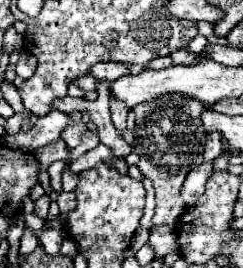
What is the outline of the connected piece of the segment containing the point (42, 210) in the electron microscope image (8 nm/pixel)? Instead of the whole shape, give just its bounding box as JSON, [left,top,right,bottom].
[34,194,50,219]

